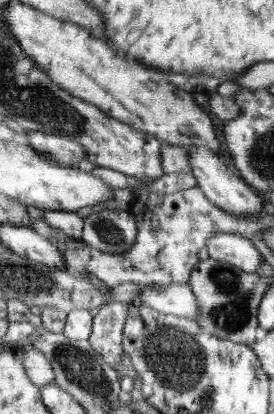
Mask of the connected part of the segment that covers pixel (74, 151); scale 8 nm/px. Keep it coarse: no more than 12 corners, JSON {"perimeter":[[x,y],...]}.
{"perimeter":[[27,130],[21,139],[60,165],[75,167],[85,149],[67,137]]}

